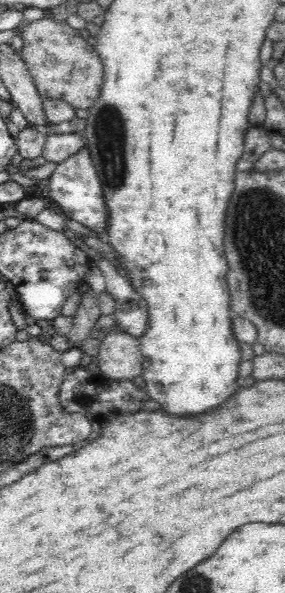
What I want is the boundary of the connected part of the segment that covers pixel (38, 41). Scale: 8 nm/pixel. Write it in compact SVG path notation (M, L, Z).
M50 18L35 20L21 26L21 52L42 100L58 98L74 109L89 109L99 98L105 69L97 49L89 45L78 31L67 23L61 24Z

